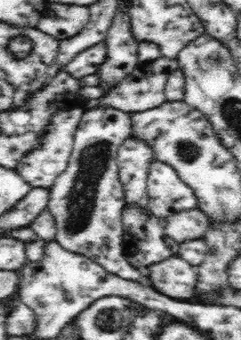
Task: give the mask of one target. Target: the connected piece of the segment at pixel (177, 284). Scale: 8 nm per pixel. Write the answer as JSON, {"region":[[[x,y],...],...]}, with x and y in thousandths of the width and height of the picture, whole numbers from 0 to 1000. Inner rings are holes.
{"region":[[[710,753],[676,768],[610,782],[598,791],[627,821],[627,841],[676,868],[718,879],[793,879],[805,885],[817,856],[817,803],[801,803],[784,771],[734,753]],[[618,791],[618,803],[610,803]]]}

